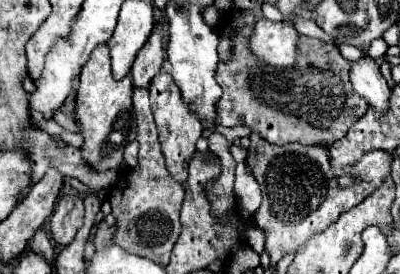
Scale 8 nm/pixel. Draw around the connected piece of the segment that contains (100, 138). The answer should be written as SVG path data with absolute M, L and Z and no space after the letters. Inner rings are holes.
M101 43L97 45L87 59L87 63L81 67L79 87L77 87L77 101L75 101L75 117L81 127L81 135L85 137L85 145L81 147L83 157L95 167L95 169L109 169L119 167L123 161L123 147L127 141L135 141L137 137L137 119L133 111L133 83L131 75L125 75L123 79L115 79L111 73L111 57L109 57L109 45ZM113 135L119 135L121 141L113 141Z

